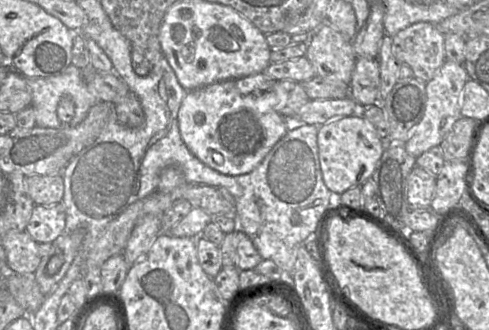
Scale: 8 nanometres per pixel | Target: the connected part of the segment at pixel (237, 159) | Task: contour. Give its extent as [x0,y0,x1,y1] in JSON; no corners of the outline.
[177,71,288,175]

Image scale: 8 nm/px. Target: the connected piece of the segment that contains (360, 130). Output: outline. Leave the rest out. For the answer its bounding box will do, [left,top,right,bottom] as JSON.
[317,113,384,194]

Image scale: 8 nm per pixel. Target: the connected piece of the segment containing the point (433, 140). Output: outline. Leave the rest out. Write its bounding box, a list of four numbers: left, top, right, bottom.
[404,60,469,158]

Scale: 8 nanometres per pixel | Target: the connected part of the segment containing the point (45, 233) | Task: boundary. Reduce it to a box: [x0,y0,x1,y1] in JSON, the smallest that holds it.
[25,204,65,243]

